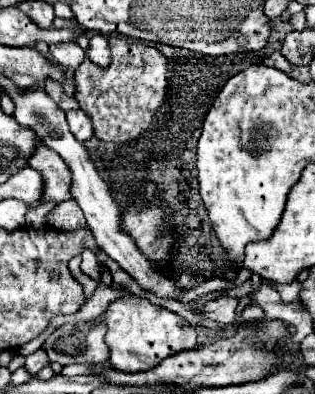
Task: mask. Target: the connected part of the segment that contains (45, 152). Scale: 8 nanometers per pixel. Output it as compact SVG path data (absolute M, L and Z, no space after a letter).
M36 145L34 153L28 159L32 169L38 169L42 177L46 177L46 193L42 195L42 203L54 201L62 203L70 199L70 169L56 151L48 149L46 145Z

